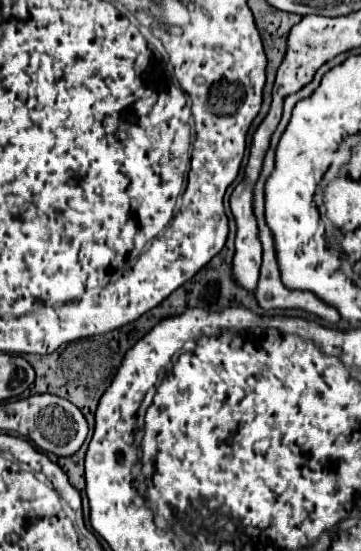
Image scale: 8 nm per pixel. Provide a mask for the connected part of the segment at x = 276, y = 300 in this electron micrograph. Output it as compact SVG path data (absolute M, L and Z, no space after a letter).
M284 117L280 121L280 125L276 127L272 139L270 139L270 147L264 155L264 163L262 163L262 173L260 173L260 181L256 181L254 185L254 215L256 215L256 221L258 221L258 239L262 243L262 267L260 267L260 281L258 281L258 287L256 287L256 301L262 309L270 311L270 309L300 309L300 311L306 311L306 313L312 313L312 315L318 315L320 319L328 321L330 325L336 325L340 321L340 315L336 313L336 309L332 309L330 305L324 305L322 301L316 301L316 297L312 297L312 293L288 293L288 289L284 289L284 285L280 285L280 271L276 269L276 257L274 257L274 249L272 249L272 233L268 233L268 225L264 221L264 183L272 171L272 161L274 161L274 145L280 137L280 133L284 131L286 123L284 123Z

